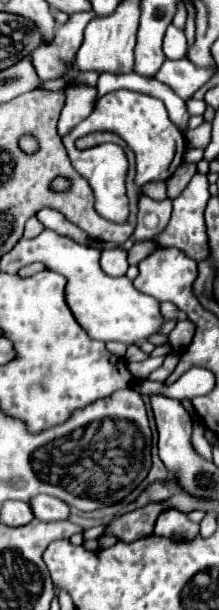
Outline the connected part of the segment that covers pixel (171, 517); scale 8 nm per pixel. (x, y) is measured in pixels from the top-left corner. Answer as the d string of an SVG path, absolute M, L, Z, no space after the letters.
M168 509L158 517L154 533L158 537L166 537L172 541L186 541L186 539L194 539L198 535L198 525L190 523L186 513Z

